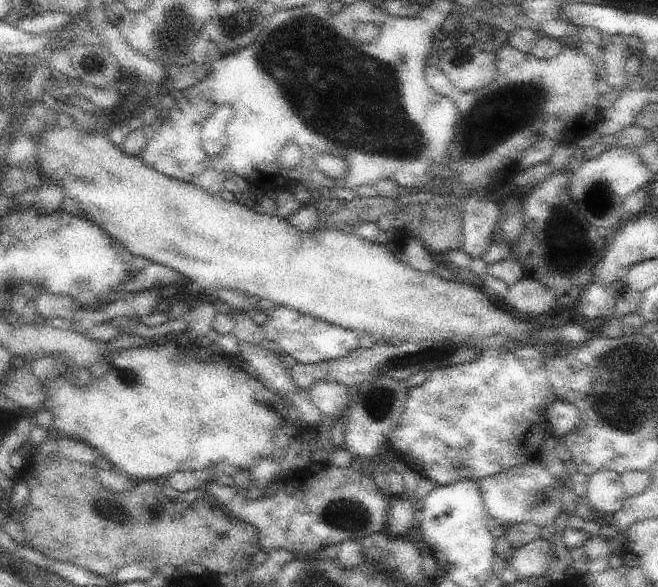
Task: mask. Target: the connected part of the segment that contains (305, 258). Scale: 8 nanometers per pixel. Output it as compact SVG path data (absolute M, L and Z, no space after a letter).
M77 124L69 126L69 128L59 128L59 126L53 126L53 128L45 128L43 132L37 134L37 172L41 178L61 186L63 190L63 198L73 198L77 202L77 206L83 210L83 220L87 218L91 224L99 226L99 228L105 228L105 234L119 242L129 254L133 256L143 256L145 260L149 262L157 262L157 264L163 264L165 268L169 270L175 270L179 276L183 276L187 282L193 284L199 284L205 292L213 294L221 288L227 288L227 290L237 290L237 292L243 292L243 294L249 294L257 300L269 300L277 306L285 306L285 308L291 308L291 310L297 310L301 314L311 314L315 318L321 318L321 320L327 320L331 324L337 324L341 328L347 328L347 330L355 330L355 334L371 334L375 342L383 342L383 344L389 344L389 342L409 342L409 340L439 340L439 342L461 342L461 344L469 344L469 346L479 346L481 350L487 350L487 348L503 348L503 350L519 350L523 346L529 346L527 340L529 340L529 334L533 334L537 328L541 328L539 324L535 322L527 322L527 320L519 320L499 308L495 308L491 302L489 302L489 296L483 292L483 288L473 288L469 284L461 284L461 282L447 282L443 278L439 278L437 274L423 274L423 272L417 272L413 268L409 268L407 264L395 260L391 256L391 252L379 244L379 242L367 242L363 240L361 236L357 234L343 234L343 232L337 232L337 230L311 230L311 232L301 232L301 230L295 230L293 226L289 226L289 222L281 220L279 216L265 216L265 214L257 214L253 210L249 210L247 206L239 202L225 202L221 200L219 196L213 196L205 190L201 190L199 186L193 186L193 184L187 184L187 182L179 182L175 178L169 178L169 176L163 176L159 172L155 172L153 168L149 168L147 164L141 162L141 158L137 156L127 156L125 152L121 152L119 146L111 144L111 140L107 138L107 134L103 132L89 132L79 128Z

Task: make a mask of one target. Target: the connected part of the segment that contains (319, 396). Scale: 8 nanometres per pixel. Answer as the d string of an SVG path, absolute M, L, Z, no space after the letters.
M319 380L307 388L307 396L313 406L321 412L327 424L343 416L343 412L349 408L347 388L343 388L339 382Z

